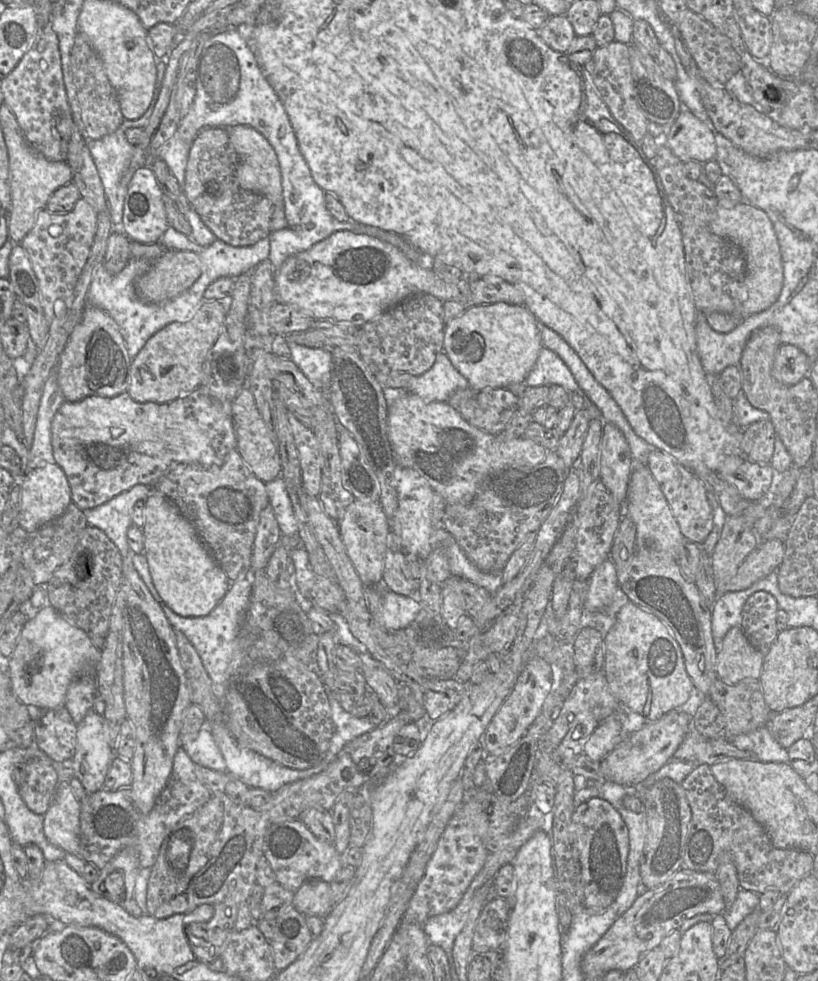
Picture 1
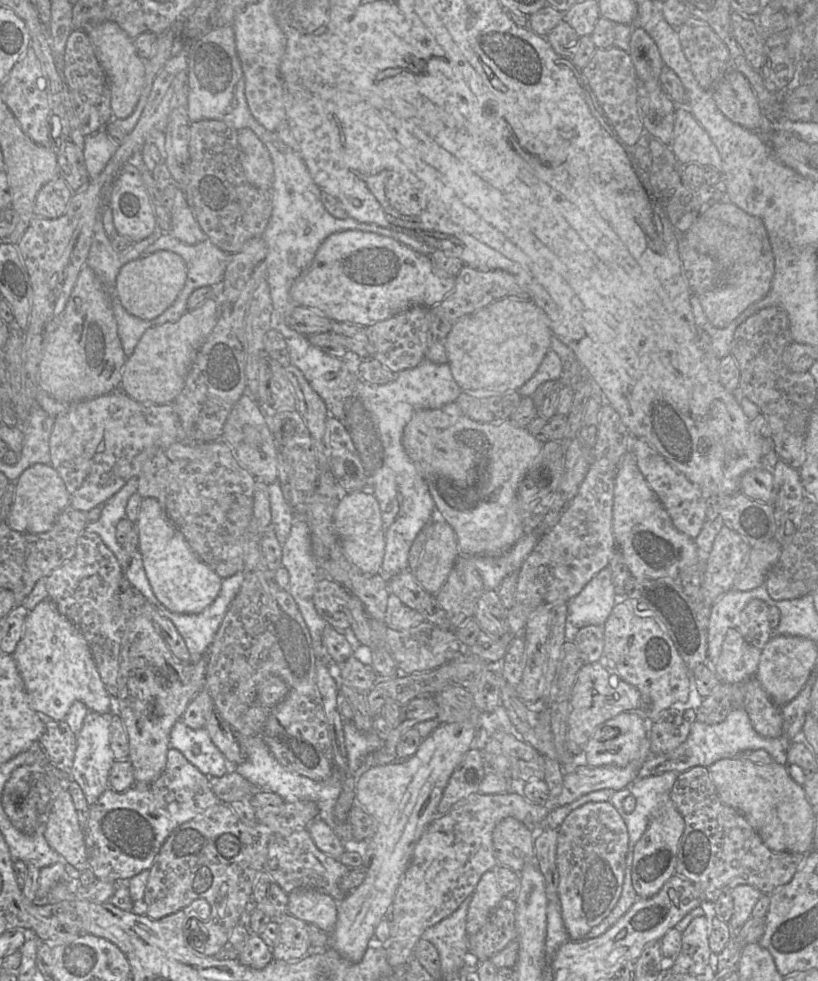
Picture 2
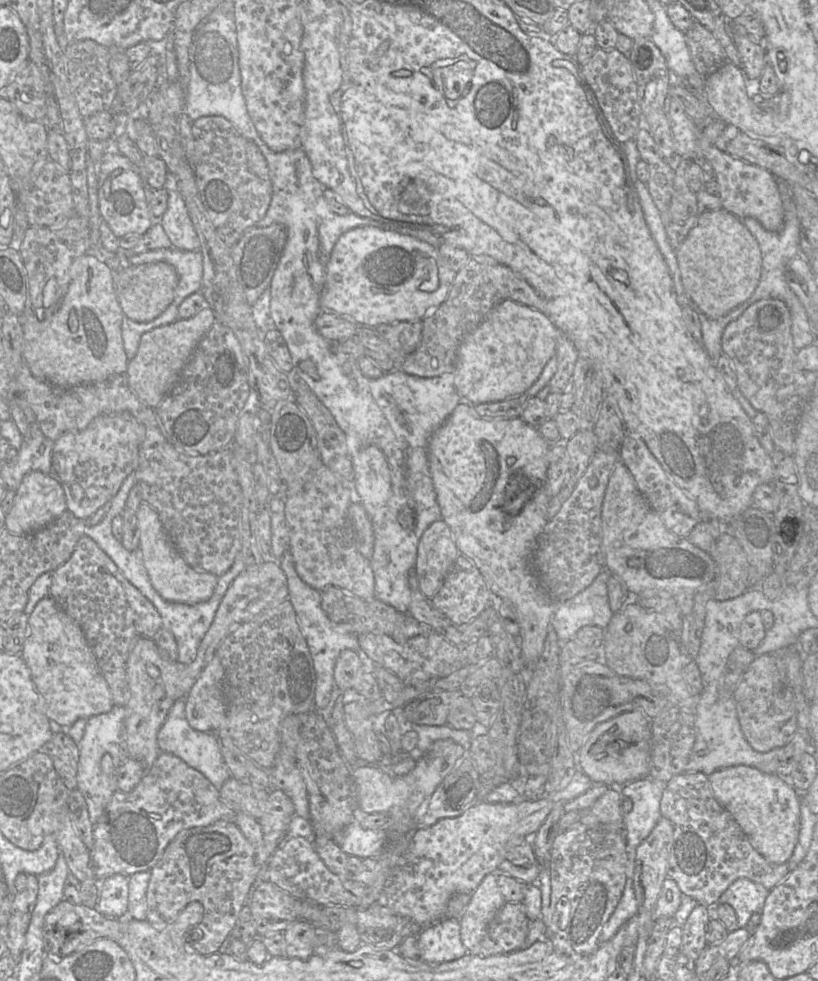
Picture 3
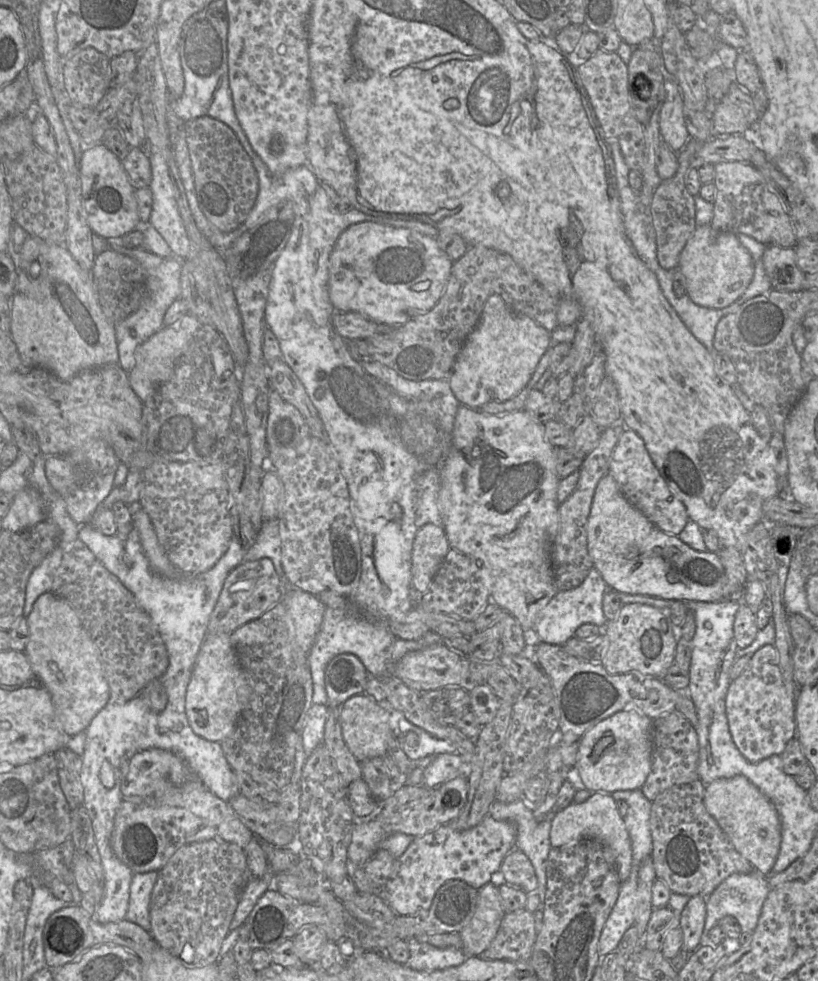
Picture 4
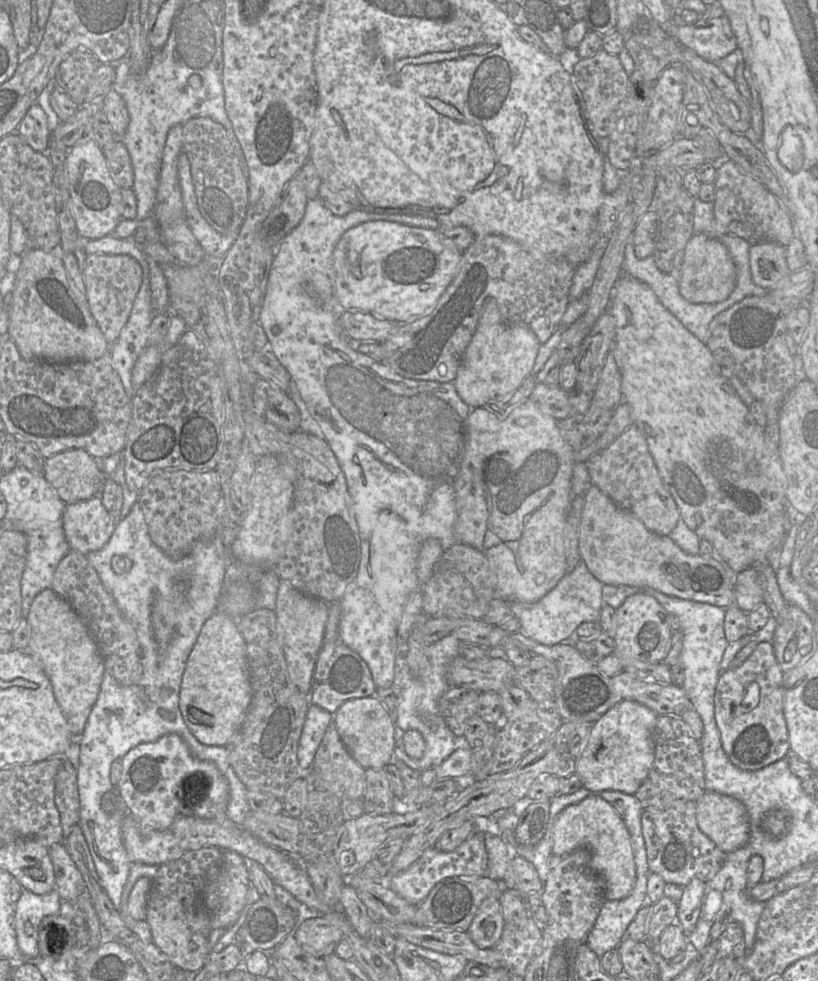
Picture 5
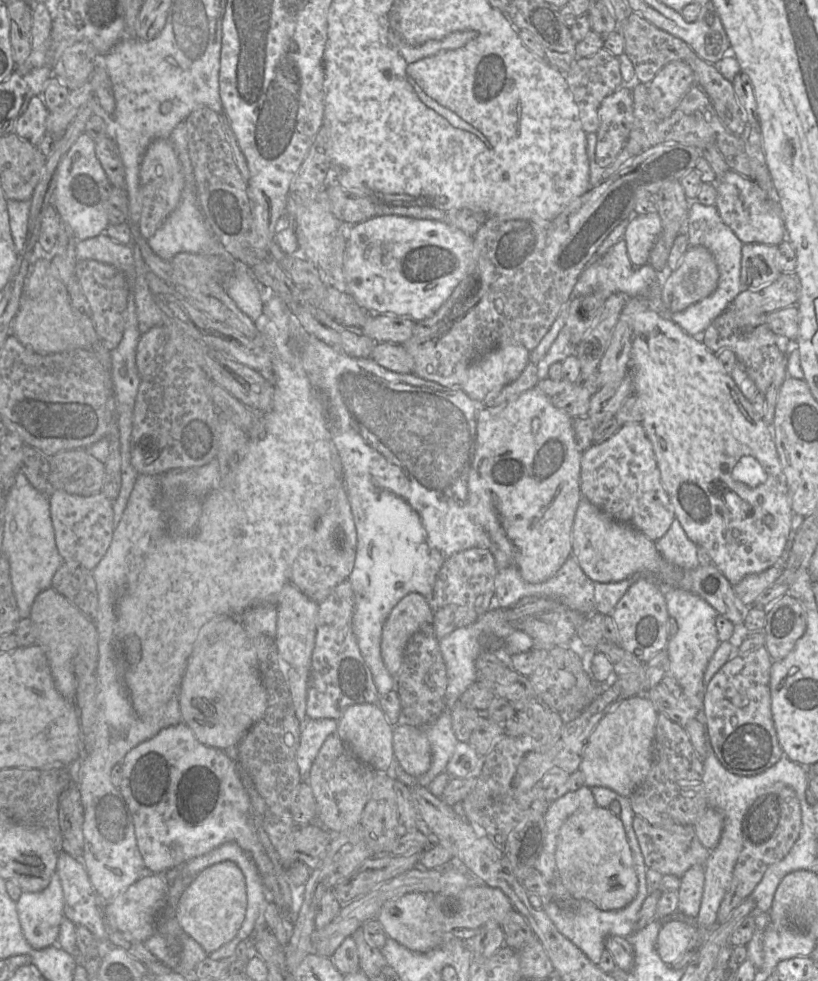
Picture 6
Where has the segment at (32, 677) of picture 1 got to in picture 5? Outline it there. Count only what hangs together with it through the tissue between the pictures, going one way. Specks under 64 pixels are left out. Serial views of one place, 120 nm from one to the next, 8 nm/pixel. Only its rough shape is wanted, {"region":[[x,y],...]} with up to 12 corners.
{"region":[[51,588],[26,619],[72,735],[105,672],[79,614]]}

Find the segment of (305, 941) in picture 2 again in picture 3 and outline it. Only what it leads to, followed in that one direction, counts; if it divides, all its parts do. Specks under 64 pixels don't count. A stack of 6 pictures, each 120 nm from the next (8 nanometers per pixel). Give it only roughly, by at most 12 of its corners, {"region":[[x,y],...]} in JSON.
{"region":[[291,923],[283,936],[285,957],[313,955],[316,929]]}

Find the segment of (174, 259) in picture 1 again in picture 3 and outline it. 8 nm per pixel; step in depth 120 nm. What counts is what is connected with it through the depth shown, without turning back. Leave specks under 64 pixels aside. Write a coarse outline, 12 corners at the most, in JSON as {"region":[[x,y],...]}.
{"region":[[155,262],[113,273],[125,316],[149,322],[173,302],[179,278]]}

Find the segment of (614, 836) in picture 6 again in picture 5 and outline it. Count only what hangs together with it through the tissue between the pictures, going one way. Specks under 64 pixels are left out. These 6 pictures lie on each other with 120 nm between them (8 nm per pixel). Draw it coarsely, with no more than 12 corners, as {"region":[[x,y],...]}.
{"region":[[599,794],[556,818],[553,855],[580,847],[605,900],[634,889],[630,834]]}

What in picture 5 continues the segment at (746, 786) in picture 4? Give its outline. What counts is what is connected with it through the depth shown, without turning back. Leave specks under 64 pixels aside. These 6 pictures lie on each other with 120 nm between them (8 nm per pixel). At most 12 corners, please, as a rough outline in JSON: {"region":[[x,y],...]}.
{"region":[[706,791],[699,829],[725,853],[749,840],[747,809]]}

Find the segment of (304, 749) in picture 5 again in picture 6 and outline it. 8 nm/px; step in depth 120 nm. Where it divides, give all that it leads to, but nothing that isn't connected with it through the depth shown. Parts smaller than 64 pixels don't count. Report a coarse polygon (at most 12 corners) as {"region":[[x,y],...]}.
{"region":[[307,719],[301,730],[297,765],[307,781],[328,736],[337,733],[334,719]]}

